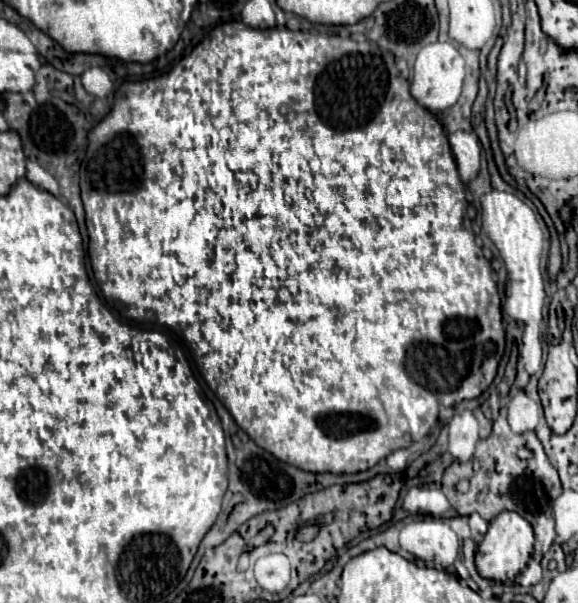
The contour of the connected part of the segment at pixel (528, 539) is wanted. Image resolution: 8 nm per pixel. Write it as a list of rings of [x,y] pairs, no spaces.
[[[504,510],[488,524],[488,532],[484,534],[482,542],[478,544],[478,550],[476,550],[478,574],[486,580],[510,582],[526,568],[532,548],[534,548],[534,532],[532,532],[530,522],[524,520],[518,512]]]

